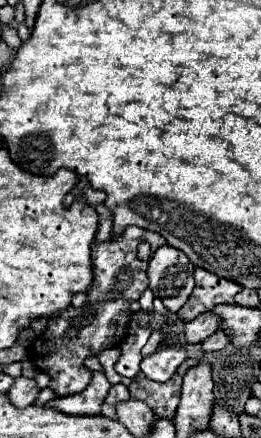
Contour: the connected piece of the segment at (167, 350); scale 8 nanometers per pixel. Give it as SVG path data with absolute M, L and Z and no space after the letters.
M165 344L157 352L141 358L141 372L155 382L167 382L185 358L187 352L183 348Z

